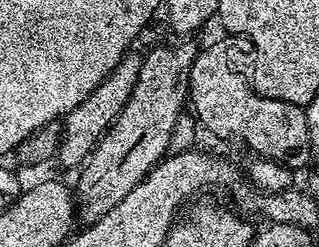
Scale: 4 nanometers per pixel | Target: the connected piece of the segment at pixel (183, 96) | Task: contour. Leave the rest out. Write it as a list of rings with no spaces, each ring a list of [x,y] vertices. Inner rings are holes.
[[[174,40],[171,46],[158,46],[155,50],[145,51],[142,67],[140,68],[140,80],[136,80],[136,88],[132,88],[132,96],[128,104],[120,112],[120,116],[112,123],[110,129],[102,135],[102,139],[94,145],[94,150],[89,158],[82,163],[78,174],[78,190],[76,186],[76,218],[83,227],[90,226],[96,220],[108,216],[136,184],[140,184],[148,176],[152,167],[161,162],[170,150],[170,137],[172,128],[187,109],[190,97],[190,69],[197,54],[197,45],[190,43],[190,40]]]

